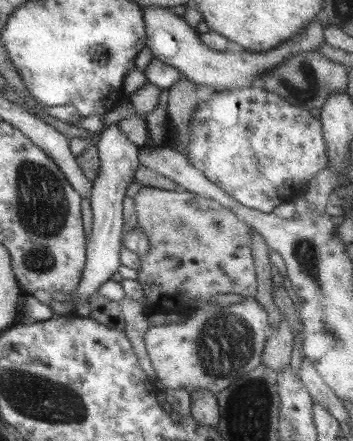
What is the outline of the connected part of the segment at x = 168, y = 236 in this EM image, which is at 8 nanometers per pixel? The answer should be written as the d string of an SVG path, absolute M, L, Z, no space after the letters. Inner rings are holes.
M143 186L135 195L135 209L139 228L149 238L149 249L145 255L139 256L140 268L137 270L137 281L142 285L143 295L141 299L124 297L119 307L126 322L125 335L130 339L142 370L155 384L157 374L145 347L145 334L152 325L150 317L156 313L191 315L197 309L214 305L217 294L234 293L254 297L257 291L257 264L251 247L252 228L215 200L181 189L170 191ZM195 300L200 302L198 306L193 305Z

